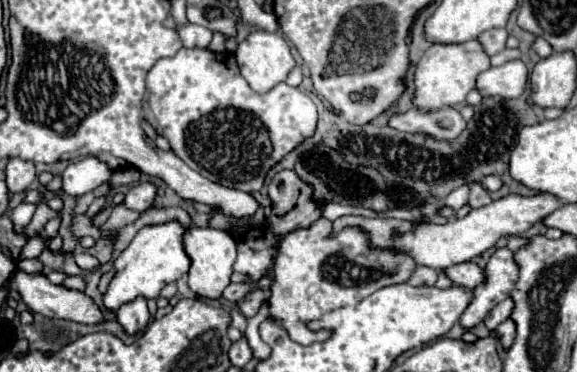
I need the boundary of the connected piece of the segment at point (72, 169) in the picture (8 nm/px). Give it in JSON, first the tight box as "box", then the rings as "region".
{"box":[62,156,114,196],"region":[[[86,156],[74,164],[70,164],[62,174],[62,190],[72,196],[82,196],[86,192],[92,192],[100,184],[108,182],[112,178],[114,170],[108,168],[106,162],[102,162],[96,156]]]}

